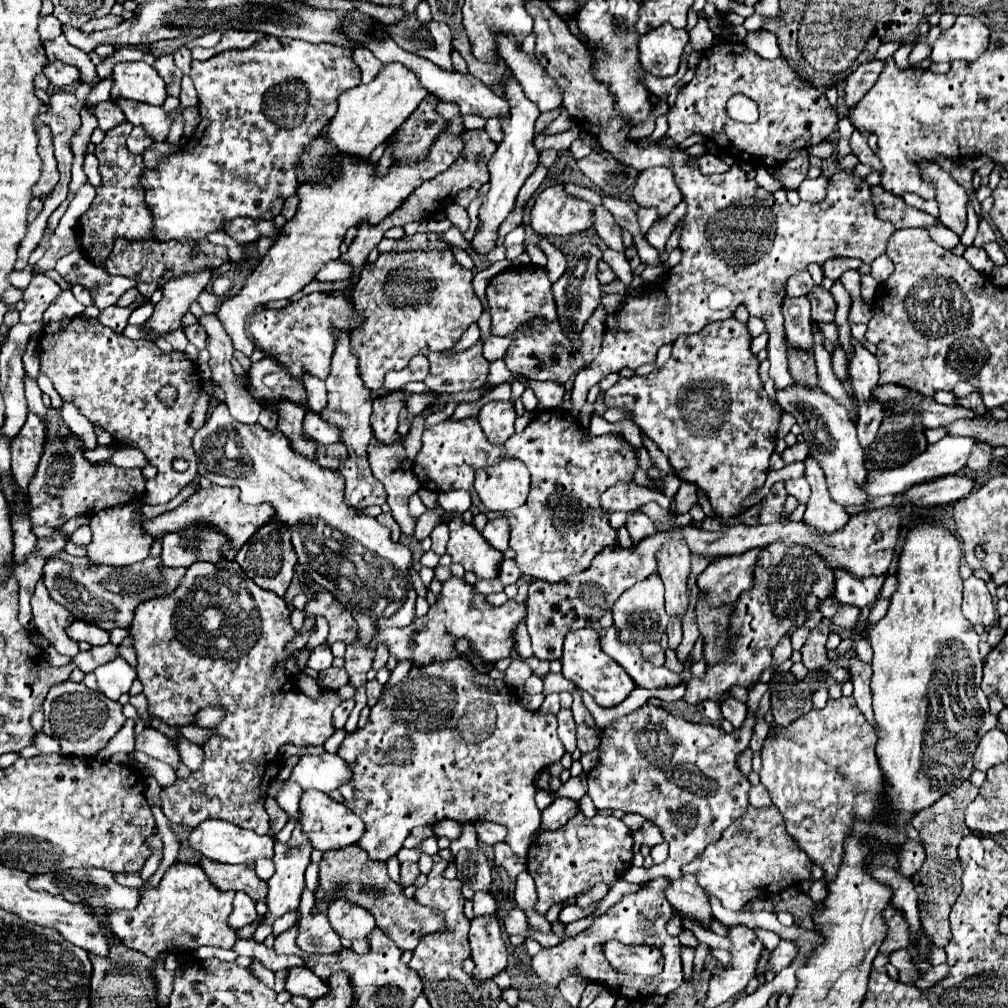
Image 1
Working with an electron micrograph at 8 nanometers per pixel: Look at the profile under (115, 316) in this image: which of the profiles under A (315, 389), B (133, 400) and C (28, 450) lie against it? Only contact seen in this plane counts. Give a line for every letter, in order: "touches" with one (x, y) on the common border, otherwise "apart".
A: apart
B: touches (109, 327)
C: apart

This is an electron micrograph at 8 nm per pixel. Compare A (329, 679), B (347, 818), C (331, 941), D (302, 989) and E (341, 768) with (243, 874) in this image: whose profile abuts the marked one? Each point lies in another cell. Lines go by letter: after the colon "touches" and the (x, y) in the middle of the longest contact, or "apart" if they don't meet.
A: apart
B: apart
C: apart
D: apart
E: apart

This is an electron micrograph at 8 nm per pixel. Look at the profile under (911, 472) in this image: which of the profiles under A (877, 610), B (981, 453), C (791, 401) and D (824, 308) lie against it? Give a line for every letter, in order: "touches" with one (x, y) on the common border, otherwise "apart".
A: apart
B: touches (969, 454)
C: touches (863, 484)
D: apart

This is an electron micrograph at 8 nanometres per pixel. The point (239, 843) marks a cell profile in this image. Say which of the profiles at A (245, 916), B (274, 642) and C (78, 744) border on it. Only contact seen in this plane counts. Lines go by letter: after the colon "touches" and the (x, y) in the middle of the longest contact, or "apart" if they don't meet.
A: apart
B: touches (234, 825)
C: apart

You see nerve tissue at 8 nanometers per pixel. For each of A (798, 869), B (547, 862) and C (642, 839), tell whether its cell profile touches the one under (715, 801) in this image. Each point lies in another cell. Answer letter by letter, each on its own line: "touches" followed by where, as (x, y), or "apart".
A: touches (715, 841)
B: touches (626, 871)
C: touches (657, 828)

